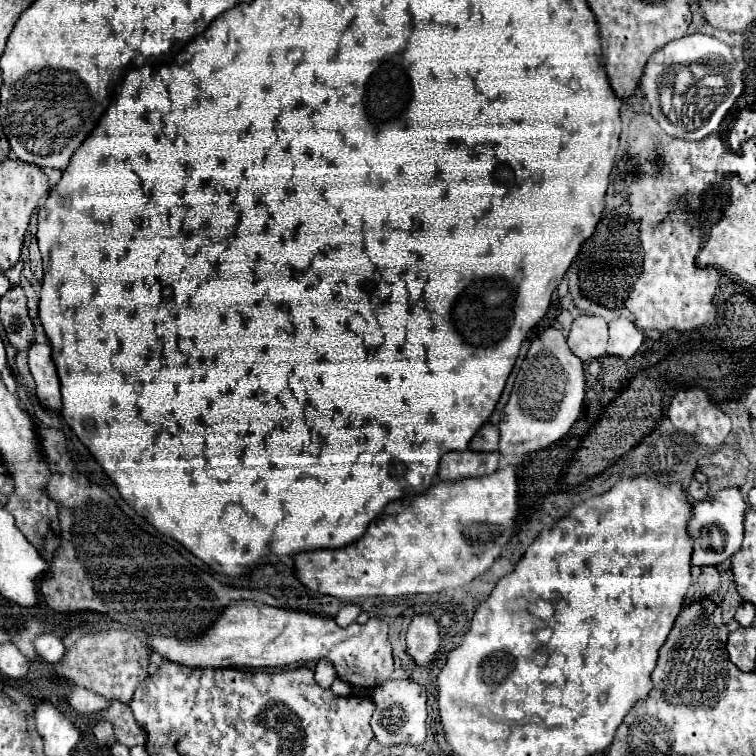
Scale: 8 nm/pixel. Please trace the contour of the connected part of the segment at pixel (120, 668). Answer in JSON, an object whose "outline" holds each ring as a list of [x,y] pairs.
{"outline":[[[109,629],[99,631],[95,635],[79,637],[71,647],[71,651],[65,653],[63,659],[59,661],[57,673],[73,683],[83,683],[83,687],[107,699],[113,697],[123,703],[129,703],[137,685],[147,677],[147,665],[149,665],[149,651],[145,643],[141,643],[129,631]]]}

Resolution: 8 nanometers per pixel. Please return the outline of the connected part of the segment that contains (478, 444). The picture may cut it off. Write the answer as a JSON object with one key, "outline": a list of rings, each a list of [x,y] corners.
{"outline":[[[485,423],[477,435],[471,439],[469,449],[473,451],[495,451],[499,447],[499,427],[493,423]]]}

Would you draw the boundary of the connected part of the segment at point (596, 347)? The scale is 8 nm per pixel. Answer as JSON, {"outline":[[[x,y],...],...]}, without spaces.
{"outline":[[[587,313],[577,315],[569,329],[569,347],[583,363],[605,355],[605,347],[607,347],[605,319]]]}

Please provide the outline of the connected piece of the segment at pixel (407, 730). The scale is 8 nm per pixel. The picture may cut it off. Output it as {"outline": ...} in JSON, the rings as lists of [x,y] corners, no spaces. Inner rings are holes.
{"outline":[[[387,681],[381,687],[373,689],[375,713],[371,717],[371,727],[377,743],[381,745],[413,745],[419,747],[425,741],[427,733],[427,695],[421,685],[415,681]]]}

